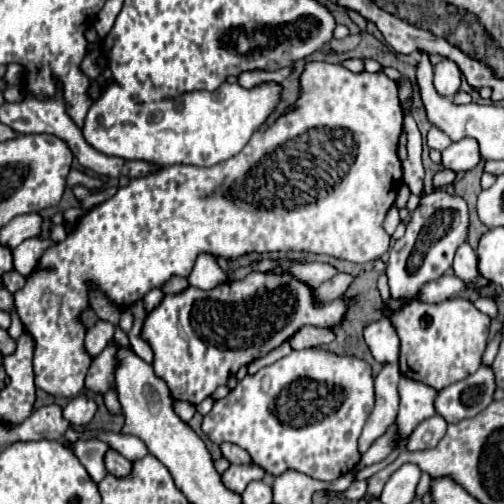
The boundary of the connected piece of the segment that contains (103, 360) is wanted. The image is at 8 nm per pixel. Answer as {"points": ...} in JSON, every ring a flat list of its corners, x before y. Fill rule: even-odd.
{"points":[[108,345,90,365,86,375,86,389,106,393,110,387,114,387,112,369,116,369,116,361,112,357,112,345]]}

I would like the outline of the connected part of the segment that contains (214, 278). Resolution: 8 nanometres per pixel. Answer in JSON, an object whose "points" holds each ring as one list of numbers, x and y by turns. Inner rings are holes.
{"points":[[200,253,196,257,196,263,188,275,188,283,198,289,212,289,220,283,224,283,228,275,218,267,216,259,208,253]]}

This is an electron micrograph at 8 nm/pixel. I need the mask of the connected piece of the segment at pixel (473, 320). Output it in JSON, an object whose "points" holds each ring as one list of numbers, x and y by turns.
{"points":[[454,297,442,303,424,303,424,301,410,301,400,311,383,312,390,319,392,327,396,329,400,337,400,371,406,377,412,377,422,383,440,383,440,389,466,379,480,367,482,353,486,349,488,341,488,329,490,329,490,317,480,313,468,299]]}

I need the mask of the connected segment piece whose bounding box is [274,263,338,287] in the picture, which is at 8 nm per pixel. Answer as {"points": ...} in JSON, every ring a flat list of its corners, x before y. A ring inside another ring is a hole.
{"points":[[304,263,304,265,292,265,288,269,274,269,274,273,292,273,294,277,300,277,300,281,308,281,308,285,318,287,324,281,330,281,334,275,338,275,338,269,328,263]]}

